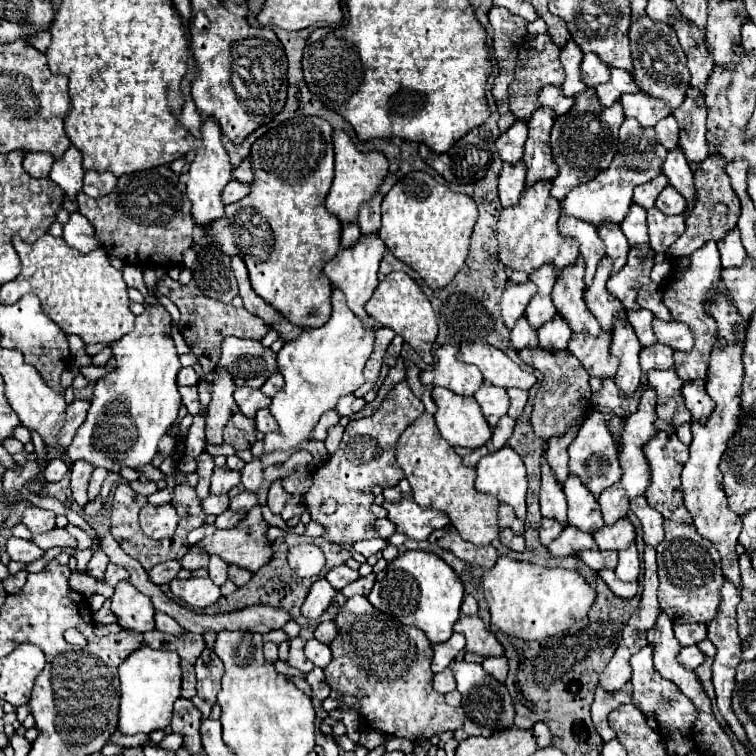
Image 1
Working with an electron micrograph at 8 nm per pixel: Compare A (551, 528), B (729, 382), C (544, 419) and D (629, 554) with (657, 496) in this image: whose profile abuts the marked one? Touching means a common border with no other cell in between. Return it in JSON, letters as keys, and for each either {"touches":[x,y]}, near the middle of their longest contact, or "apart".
{"A":"apart","B":{"touches":[681,486]},"C":"apart","D":"apart"}

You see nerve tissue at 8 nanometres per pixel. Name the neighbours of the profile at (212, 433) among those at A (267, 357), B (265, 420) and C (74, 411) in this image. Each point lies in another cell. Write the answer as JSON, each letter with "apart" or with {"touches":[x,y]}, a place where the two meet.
{"A":{"touches":[230,374]},"B":"apart","C":"apart"}

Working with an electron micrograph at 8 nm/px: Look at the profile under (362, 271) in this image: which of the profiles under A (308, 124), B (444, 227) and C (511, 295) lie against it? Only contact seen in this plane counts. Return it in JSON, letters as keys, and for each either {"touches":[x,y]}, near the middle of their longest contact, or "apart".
{"A":{"touches":[326,264]},"B":{"touches":[382,240]},"C":"apart"}

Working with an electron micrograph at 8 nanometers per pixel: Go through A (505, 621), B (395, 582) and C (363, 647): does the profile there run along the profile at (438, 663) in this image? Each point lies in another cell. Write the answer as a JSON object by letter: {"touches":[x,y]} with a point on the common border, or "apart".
{"A":"apart","B":{"touches":[444,641]},"C":{"touches":[431,659]}}

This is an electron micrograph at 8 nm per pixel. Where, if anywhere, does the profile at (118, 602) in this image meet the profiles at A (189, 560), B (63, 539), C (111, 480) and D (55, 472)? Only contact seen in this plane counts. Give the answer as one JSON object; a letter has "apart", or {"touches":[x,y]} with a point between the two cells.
{"A":"apart","B":"apart","C":"apart","D":"apart"}

